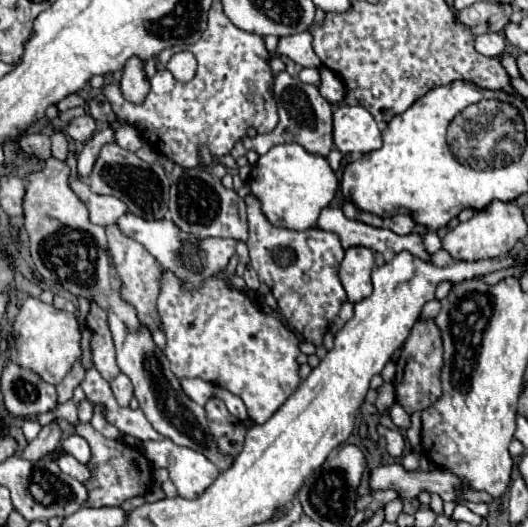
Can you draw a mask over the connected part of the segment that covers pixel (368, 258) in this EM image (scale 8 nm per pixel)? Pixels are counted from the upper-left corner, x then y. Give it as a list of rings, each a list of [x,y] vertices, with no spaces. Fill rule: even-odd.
[[[366,247],[346,249],[346,257],[340,265],[340,281],[350,303],[356,303],[372,293],[370,273],[374,269],[374,253]]]

